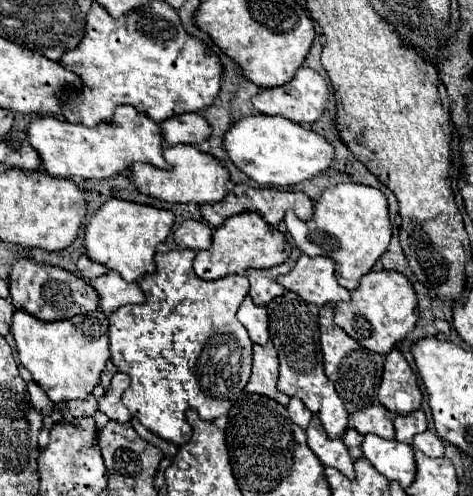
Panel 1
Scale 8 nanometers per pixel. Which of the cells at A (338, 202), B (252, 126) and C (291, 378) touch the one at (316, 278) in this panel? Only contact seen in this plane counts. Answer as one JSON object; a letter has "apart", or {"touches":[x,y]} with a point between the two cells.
{"A":{"touches":[335,268]},"B":"apart","C":{"touches":[302,298]}}

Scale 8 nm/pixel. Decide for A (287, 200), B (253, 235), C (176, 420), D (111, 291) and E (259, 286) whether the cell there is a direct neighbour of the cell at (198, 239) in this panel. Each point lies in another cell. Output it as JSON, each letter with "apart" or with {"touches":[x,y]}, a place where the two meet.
{"A":{"touches":[207,224]},"B":{"touches":[210,244]},"C":{"touches":[188,248]},"D":"apart","E":"apart"}

